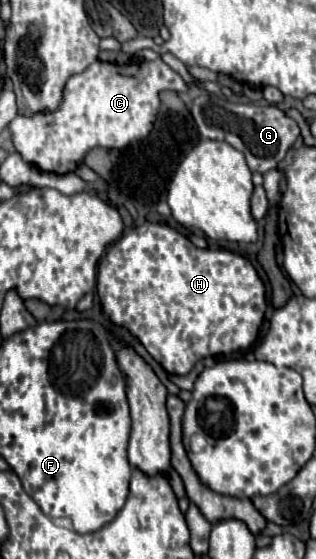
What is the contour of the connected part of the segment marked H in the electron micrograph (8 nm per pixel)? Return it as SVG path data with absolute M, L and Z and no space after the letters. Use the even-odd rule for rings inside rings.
M145 222L121 236L99 260L97 294L101 306L115 326L125 326L167 374L185 376L207 356L245 352L257 340L265 316L265 286L253 264L231 250L209 250L193 246L183 234L167 224Z

